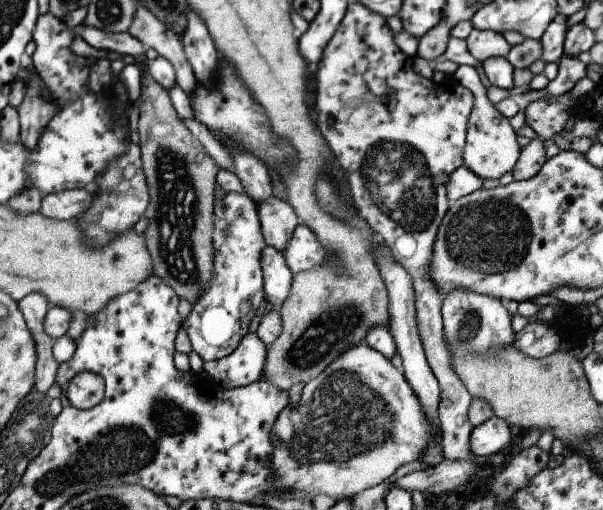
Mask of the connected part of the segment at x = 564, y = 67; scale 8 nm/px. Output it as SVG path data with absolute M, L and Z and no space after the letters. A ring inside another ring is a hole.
M562 54L560 56L557 73L553 80L547 82L547 86L539 91L531 91L524 94L525 102L531 100L544 99L545 96L561 96L569 92L577 80L583 78L586 74L586 65L581 63L577 57L569 58Z

